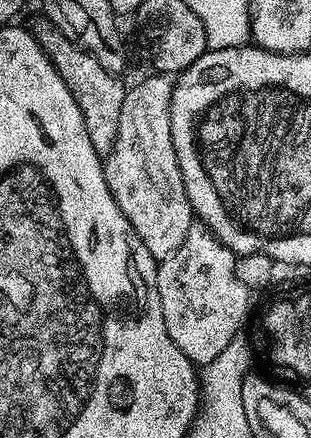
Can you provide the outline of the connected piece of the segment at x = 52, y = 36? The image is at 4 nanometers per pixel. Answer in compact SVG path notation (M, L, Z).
M47 17L39 18L30 23L31 38L36 40L36 44L42 45L46 57L50 57L50 61L54 65L54 69L58 69L62 81L66 81L66 87L70 89L74 101L78 101L78 109L82 109L82 121L86 121L86 133L90 133L90 145L94 145L94 149L100 156L107 157L114 149L114 141L118 137L118 121L122 117L125 84L120 84L121 80L117 76L102 69L102 65L98 65L98 61L90 52L82 50L77 43L70 41L70 37L61 33Z

